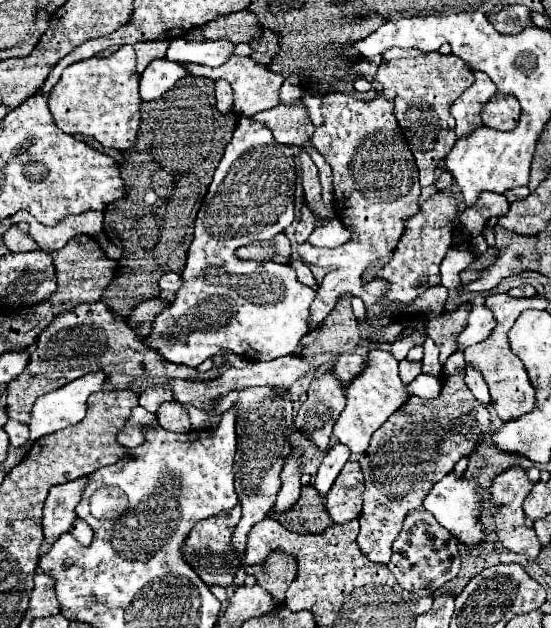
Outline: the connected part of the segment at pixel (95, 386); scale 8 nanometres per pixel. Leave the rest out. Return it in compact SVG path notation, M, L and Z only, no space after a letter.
M101 371L92 372L49 392L49 394L43 394L37 398L35 406L33 406L33 412L31 412L31 422L29 422L29 430L31 430L31 440L37 440L45 434L53 434L57 432L59 428L67 428L67 426L73 426L77 422L81 422L85 418L87 410L87 400L89 396L101 389L101 384L106 378L105 374L101 374Z

